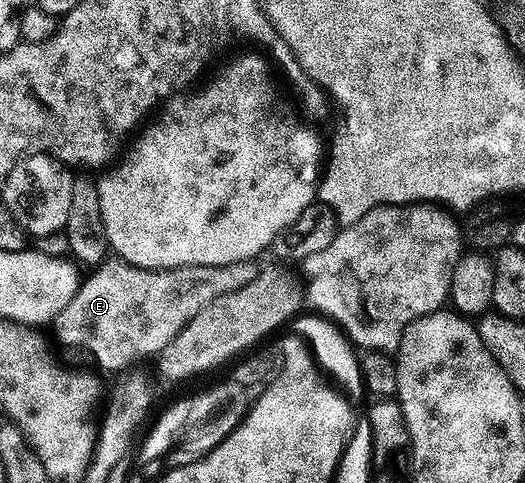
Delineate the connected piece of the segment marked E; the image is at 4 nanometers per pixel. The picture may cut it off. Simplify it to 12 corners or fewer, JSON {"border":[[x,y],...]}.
{"border":[[253,260],[89,270],[52,328],[99,370],[161,353]]}

